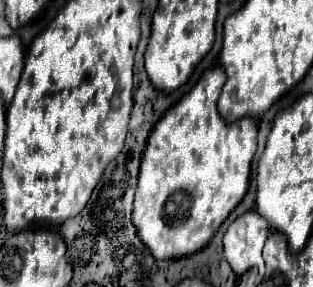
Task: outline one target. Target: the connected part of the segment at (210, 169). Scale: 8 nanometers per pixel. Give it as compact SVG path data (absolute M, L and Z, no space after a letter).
M220 67L205 72L194 89L154 125L142 155L134 225L156 259L178 259L206 247L248 191L250 163L256 151L256 121L226 123L220 119L216 101L226 75Z

